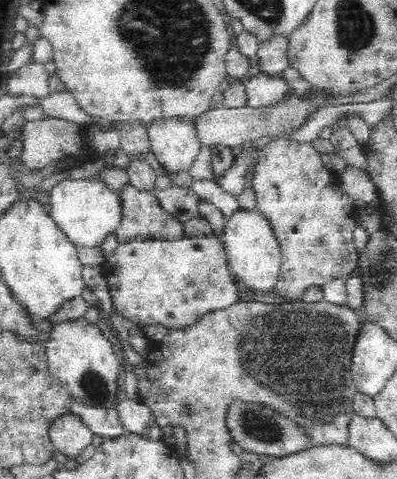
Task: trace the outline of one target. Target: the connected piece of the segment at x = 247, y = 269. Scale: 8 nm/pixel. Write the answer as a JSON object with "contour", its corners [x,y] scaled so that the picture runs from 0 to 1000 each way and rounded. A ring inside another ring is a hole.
{"contour":[[[602,432],[569,455],[569,468],[552,489],[564,509],[569,541],[587,574],[617,605],[678,608],[690,601],[700,578],[708,511],[693,486],[690,468],[652,432]]]}

